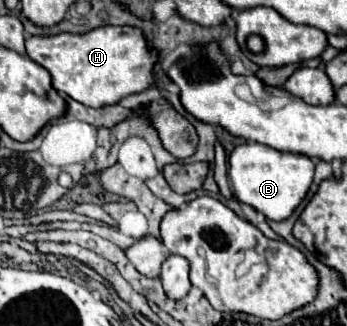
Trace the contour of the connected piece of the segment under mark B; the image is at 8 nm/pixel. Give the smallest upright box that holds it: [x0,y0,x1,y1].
[229,141,315,221]

